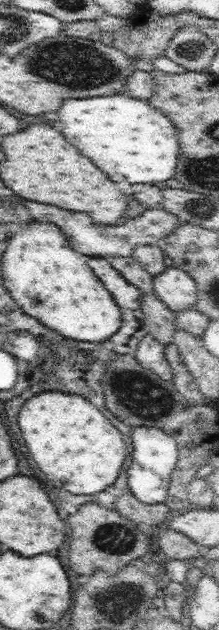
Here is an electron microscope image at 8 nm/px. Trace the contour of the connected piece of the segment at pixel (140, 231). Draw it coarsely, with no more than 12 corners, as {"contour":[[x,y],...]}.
{"contour":[[24,198],[31,218],[55,222],[88,257],[128,257],[178,225],[145,208],[135,218],[93,222],[84,211]]}

